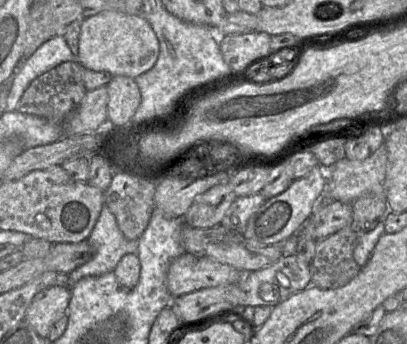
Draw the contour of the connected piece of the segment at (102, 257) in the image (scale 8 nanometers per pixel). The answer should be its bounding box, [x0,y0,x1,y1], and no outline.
[69,204,139,282]

